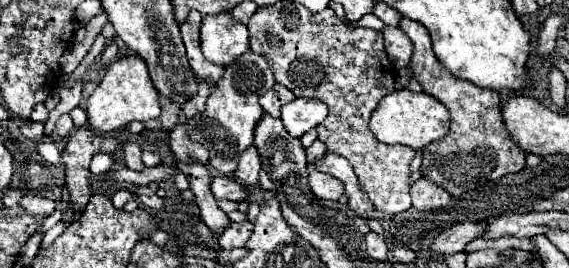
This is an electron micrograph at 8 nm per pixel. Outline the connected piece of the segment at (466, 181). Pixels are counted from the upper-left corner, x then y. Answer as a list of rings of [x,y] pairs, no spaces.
[[[402,19],[400,29],[412,39],[414,43],[414,55],[410,61],[410,69],[422,89],[436,97],[450,113],[450,129],[446,139],[432,141],[424,149],[424,159],[422,159],[422,175],[434,181],[436,185],[448,189],[450,195],[458,197],[464,191],[486,183],[486,181],[496,181],[502,179],[508,173],[518,173],[524,169],[526,163],[526,153],[512,143],[510,133],[502,121],[502,111],[500,111],[500,95],[494,89],[482,89],[476,87],[472,81],[458,79],[454,77],[434,55],[430,35],[424,25]]]

